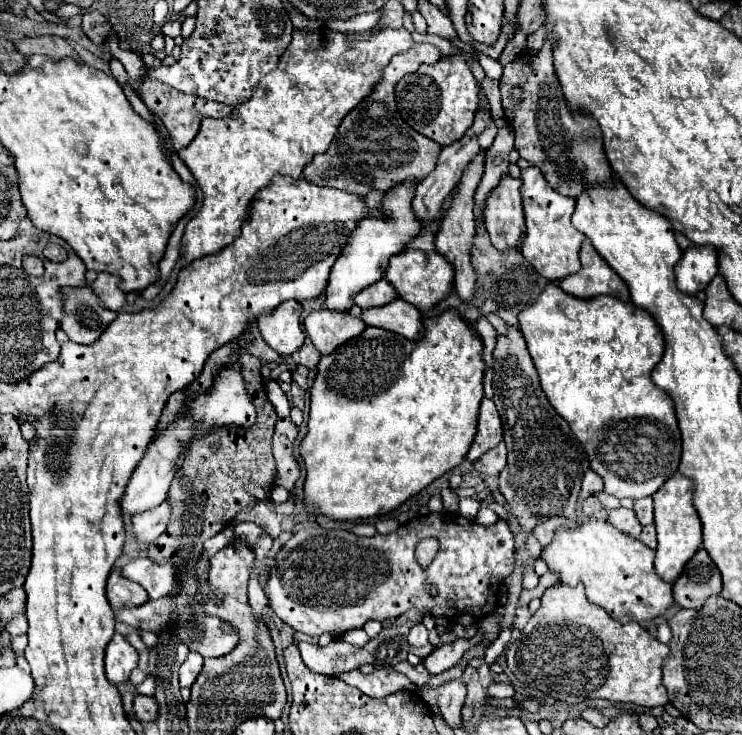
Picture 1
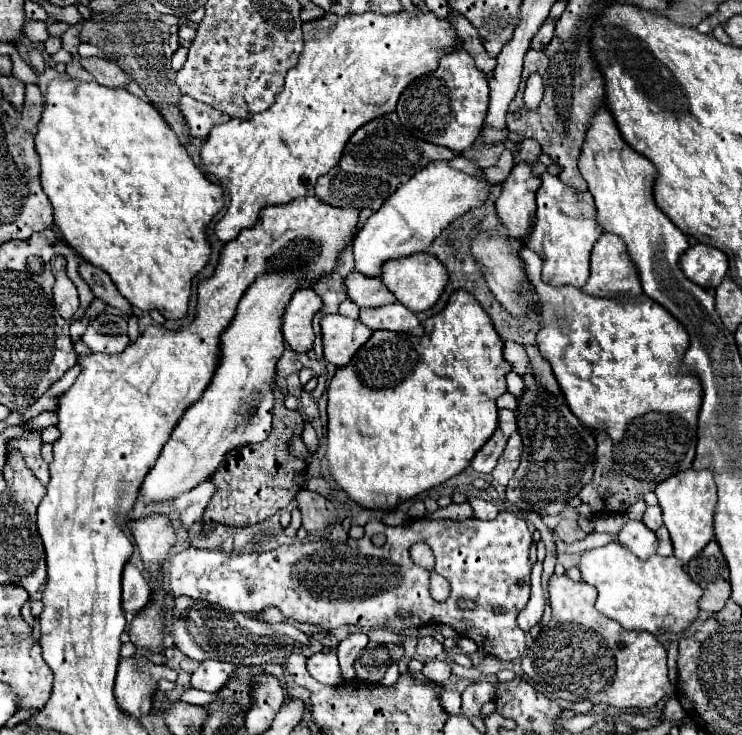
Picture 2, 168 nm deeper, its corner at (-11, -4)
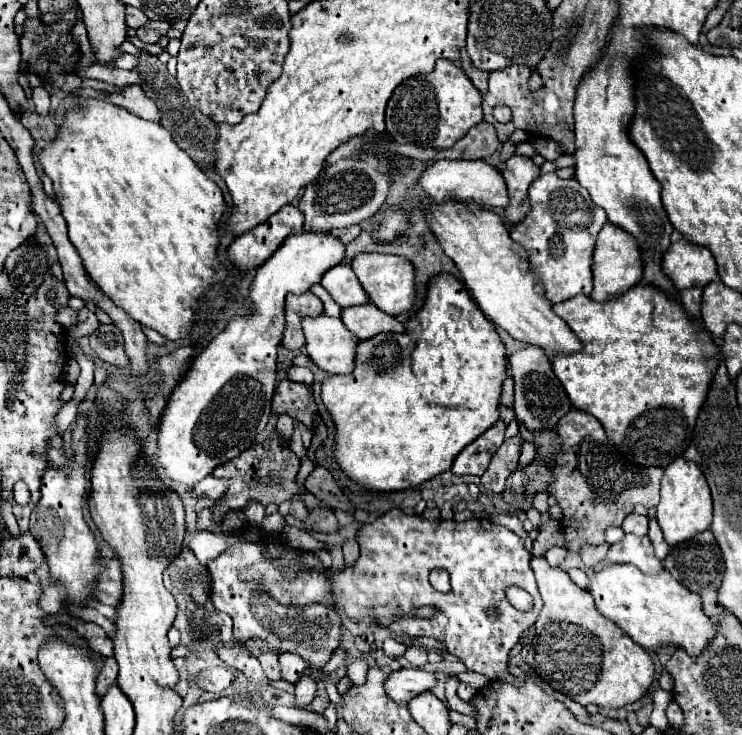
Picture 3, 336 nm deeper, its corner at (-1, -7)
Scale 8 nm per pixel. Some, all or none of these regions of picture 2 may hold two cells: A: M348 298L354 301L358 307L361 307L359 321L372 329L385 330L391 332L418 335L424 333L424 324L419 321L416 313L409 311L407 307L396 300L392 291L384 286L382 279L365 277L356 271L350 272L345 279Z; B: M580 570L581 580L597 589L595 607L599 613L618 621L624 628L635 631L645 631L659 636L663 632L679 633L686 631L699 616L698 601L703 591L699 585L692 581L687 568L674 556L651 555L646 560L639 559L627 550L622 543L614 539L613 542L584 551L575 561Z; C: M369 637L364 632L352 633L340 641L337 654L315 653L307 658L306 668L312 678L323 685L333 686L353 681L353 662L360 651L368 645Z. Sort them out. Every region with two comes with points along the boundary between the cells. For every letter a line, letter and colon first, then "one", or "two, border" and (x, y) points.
A: two, border (396, 301), (381, 306), (361, 308)
B: one
C: two, border (336, 655), (335, 657), (342, 674), (348, 680)

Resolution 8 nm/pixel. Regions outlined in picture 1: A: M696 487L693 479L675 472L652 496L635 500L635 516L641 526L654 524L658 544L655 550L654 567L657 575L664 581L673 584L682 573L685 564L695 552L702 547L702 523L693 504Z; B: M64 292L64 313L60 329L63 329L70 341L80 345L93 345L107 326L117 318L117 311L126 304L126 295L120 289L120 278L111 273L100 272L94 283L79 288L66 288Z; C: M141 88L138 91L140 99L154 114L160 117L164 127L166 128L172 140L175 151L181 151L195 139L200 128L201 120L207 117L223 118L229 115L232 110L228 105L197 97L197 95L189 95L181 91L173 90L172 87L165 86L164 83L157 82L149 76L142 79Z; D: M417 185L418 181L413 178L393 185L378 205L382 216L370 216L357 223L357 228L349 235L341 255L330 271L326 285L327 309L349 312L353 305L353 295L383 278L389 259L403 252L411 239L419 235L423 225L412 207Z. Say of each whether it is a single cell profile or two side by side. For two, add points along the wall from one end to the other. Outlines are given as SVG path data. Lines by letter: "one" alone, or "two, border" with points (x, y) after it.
A: two, border (652, 496), (653, 510), (654, 523)
B: two, border (90, 286), (89, 288), (92, 292), (107, 307), (116, 312)
C: one
D: one

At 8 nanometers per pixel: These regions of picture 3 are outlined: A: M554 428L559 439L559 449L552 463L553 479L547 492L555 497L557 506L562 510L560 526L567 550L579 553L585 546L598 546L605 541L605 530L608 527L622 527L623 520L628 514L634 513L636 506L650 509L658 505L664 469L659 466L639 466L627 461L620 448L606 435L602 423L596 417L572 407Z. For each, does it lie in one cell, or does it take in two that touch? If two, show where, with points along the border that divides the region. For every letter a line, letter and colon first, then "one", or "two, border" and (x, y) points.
A: one

